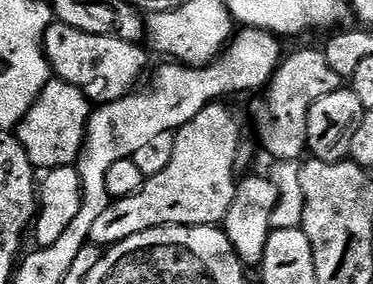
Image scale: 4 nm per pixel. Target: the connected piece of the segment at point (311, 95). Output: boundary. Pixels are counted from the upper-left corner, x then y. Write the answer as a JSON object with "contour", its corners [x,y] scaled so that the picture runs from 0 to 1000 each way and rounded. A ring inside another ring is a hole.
{"contour":[[[810,169],[791,197],[769,194],[735,243],[735,271],[700,313],[702,356],[681,380],[681,451],[702,521],[735,563],[807,567],[823,546],[826,401],[869,331],[920,306],[920,271],[879,232],[871,180]]]}

